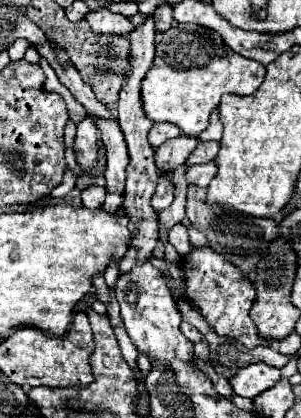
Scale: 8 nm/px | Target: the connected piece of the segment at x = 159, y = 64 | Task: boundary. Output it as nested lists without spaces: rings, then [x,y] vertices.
[[[179,23],[177,27],[171,27],[167,33],[163,33],[161,43],[157,45],[157,53],[153,59],[151,69],[147,71],[147,77],[141,83],[141,101],[145,109],[145,117],[151,121],[165,121],[177,125],[185,135],[195,135],[207,127],[209,113],[219,105],[223,93],[235,93],[235,95],[251,95],[259,89],[259,85],[265,79],[265,67],[253,59],[241,57],[239,53],[227,53],[223,49],[223,37],[215,33],[213,29],[201,27],[201,25],[189,25]]]

